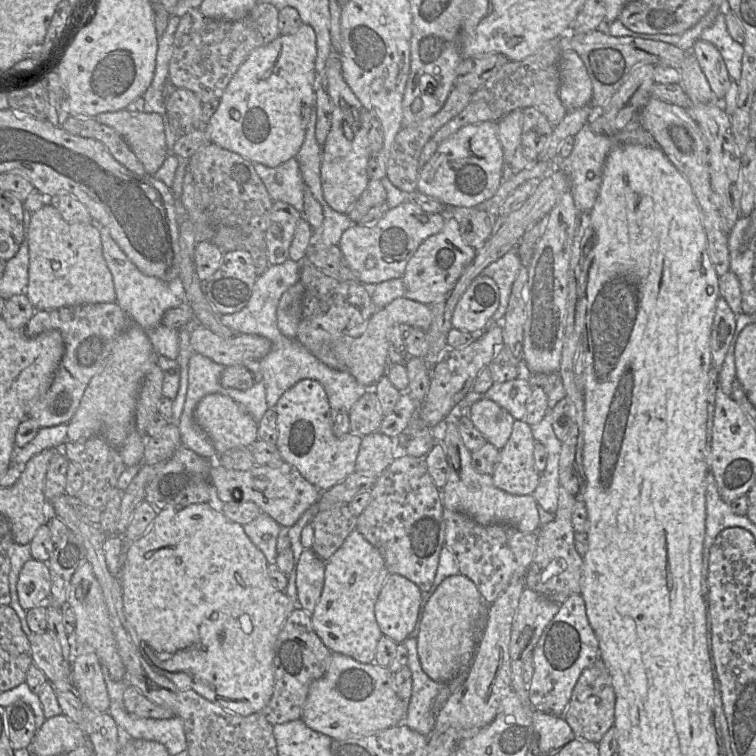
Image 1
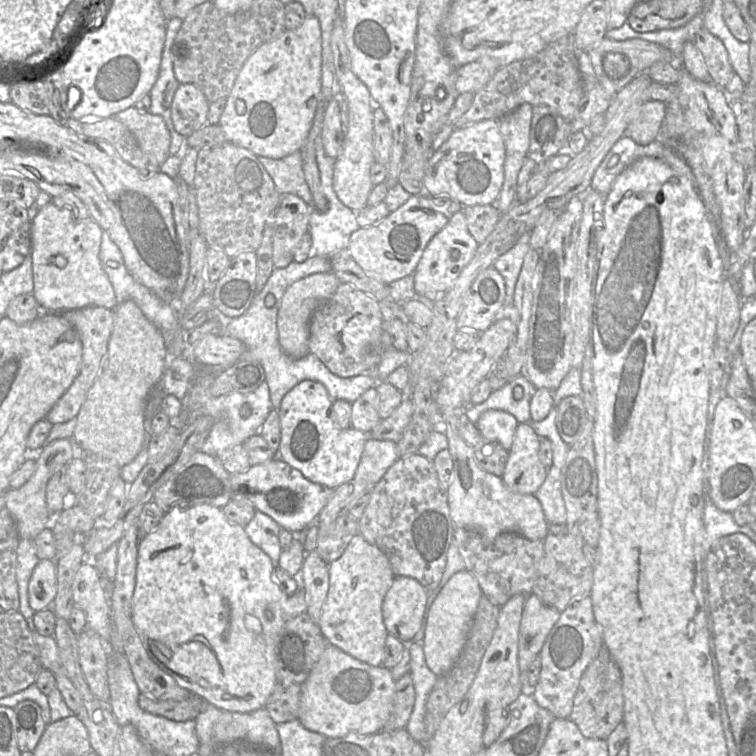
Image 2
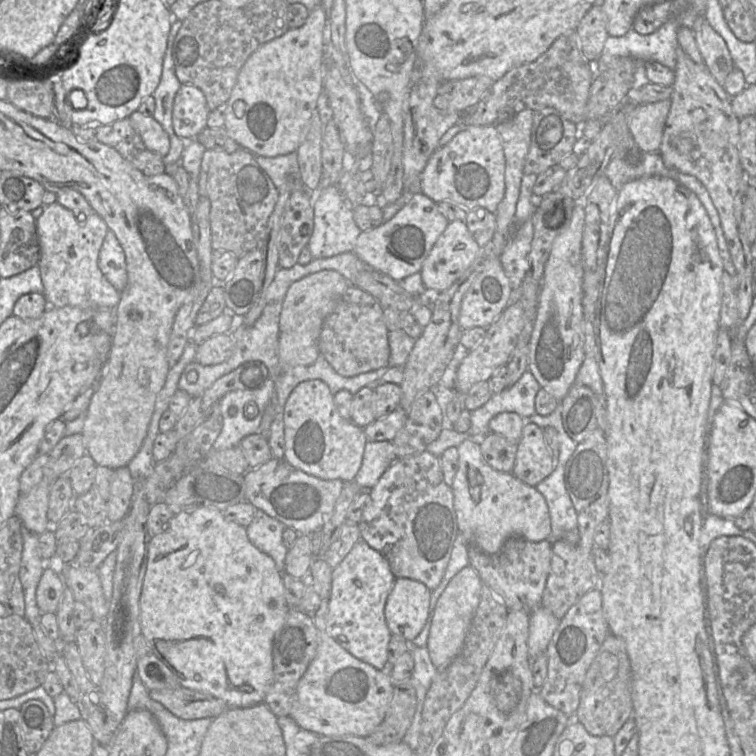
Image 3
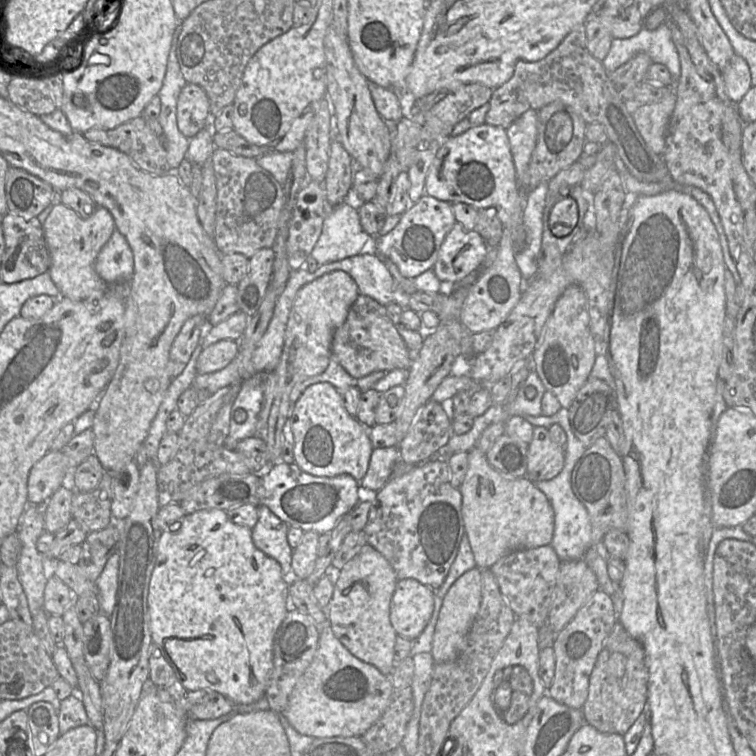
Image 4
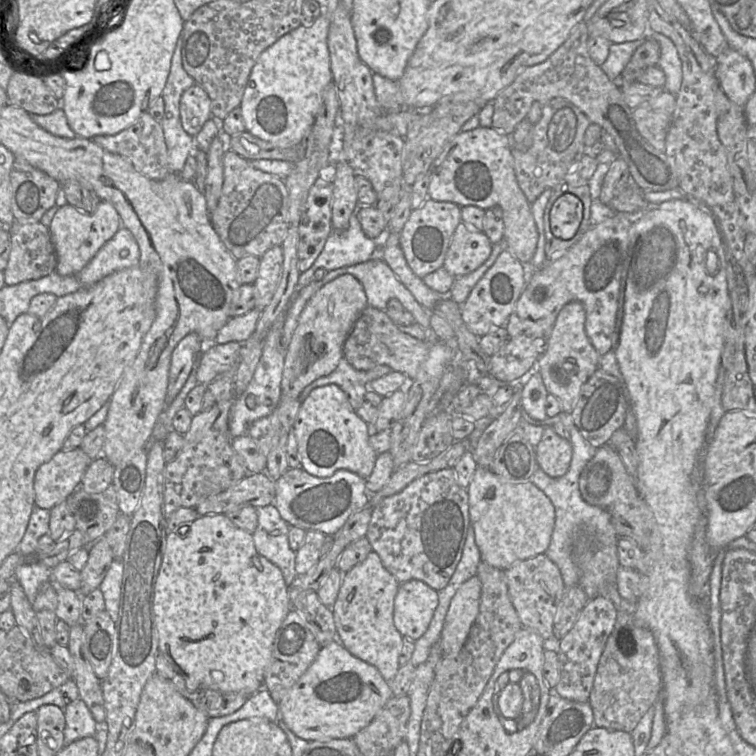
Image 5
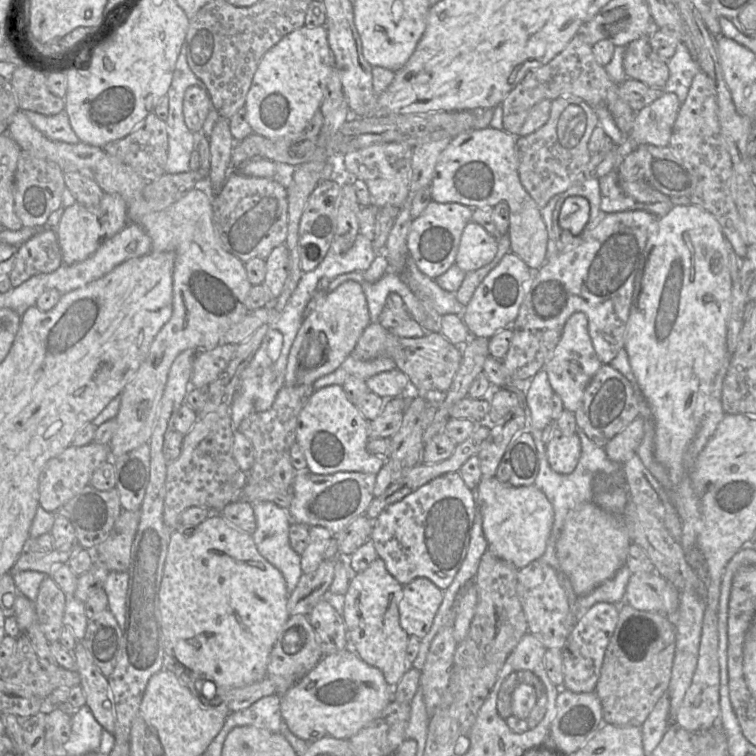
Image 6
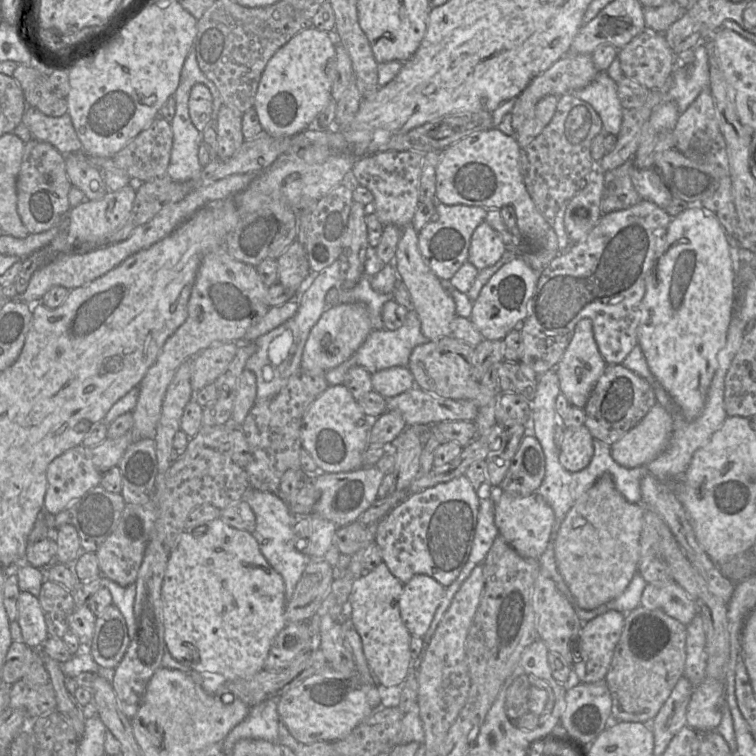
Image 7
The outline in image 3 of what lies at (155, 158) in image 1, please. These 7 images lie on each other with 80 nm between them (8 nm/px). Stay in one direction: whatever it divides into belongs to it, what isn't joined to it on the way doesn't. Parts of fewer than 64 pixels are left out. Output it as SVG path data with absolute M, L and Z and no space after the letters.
M139 110L133 112L128 120L141 136L145 146L164 158L170 150L170 139L161 124L153 116L146 116Z

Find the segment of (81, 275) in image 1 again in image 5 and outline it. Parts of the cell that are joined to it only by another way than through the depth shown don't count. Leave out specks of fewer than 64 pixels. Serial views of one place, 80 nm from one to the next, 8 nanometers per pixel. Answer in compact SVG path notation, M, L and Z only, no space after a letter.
M105 200L99 202L93 214L84 214L69 203L59 207L48 227L57 255L55 271L62 276L78 274L121 227L119 213Z

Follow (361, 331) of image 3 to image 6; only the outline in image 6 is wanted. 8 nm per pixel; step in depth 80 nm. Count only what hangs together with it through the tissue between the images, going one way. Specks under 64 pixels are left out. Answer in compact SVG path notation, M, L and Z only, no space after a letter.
M371 322L350 355L361 361L389 357L395 362L396 368L408 376L414 395L443 395L459 369L462 347L452 344L440 332L426 333L421 338L404 338L394 335L379 322Z

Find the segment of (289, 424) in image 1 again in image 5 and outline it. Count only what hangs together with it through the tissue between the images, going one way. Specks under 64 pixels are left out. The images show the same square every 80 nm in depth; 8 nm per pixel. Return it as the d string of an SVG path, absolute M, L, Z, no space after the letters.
M338 385L316 387L302 400L293 432L301 468L310 475L327 478L338 470L348 470L364 479L371 475L378 455L369 444L371 426L357 415Z

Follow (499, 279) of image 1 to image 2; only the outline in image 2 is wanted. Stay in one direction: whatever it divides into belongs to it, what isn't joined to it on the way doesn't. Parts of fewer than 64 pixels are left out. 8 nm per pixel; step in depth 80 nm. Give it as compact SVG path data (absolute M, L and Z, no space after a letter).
M525 233L509 251L500 256L492 265L505 281L506 296L504 307L513 305L515 286L524 258L530 249L530 239L531 233Z

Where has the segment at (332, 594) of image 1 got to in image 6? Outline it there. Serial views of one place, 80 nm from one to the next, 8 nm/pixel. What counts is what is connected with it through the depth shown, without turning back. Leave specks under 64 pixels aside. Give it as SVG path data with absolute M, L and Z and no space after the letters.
M377 557L367 569L364 571L358 572L354 575L354 577L351 578L349 581L348 589L346 593L343 596L343 607L341 611L341 616L343 618L343 621L345 623L346 627L346 635L347 635L347 649L353 650L354 653L361 658L365 663L378 668L386 682L390 686L396 686L404 673L410 668L410 665L406 662L406 649L408 645L409 636L408 634L403 630L403 628L400 626L399 623L399 611L398 611L398 603L402 597L402 589L403 585L401 585L386 569L384 561Z

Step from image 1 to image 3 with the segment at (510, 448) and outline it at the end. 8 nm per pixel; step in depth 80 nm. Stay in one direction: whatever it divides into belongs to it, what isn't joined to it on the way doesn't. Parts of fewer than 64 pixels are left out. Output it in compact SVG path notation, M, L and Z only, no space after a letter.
M526 423L518 444L512 474L523 483L535 487L555 469L553 458L546 448L543 429Z

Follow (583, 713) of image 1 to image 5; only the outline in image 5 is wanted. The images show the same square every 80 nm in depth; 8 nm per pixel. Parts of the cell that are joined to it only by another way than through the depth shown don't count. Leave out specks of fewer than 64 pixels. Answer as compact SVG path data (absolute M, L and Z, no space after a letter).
M617 611L615 625L610 633L599 663L589 695L596 727L631 732L650 707L662 697L662 677L659 666L659 652L652 632L639 622L633 613Z

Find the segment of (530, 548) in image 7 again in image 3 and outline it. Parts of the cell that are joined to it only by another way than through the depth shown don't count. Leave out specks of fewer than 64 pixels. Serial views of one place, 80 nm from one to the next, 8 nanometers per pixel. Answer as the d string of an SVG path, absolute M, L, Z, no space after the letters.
M465 440L458 447L459 467L452 484L454 509L458 532L463 534L469 544L482 552L492 555L497 553L510 537L521 537L530 542L547 541L551 535L549 510L544 497L535 487L529 486L512 473L499 472L483 459L477 440Z

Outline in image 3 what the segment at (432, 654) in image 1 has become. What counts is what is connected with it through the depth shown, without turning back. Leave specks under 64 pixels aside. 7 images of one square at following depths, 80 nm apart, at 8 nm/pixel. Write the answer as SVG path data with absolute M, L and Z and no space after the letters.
M467 566L449 581L439 597L434 609L426 646L431 662L437 670L446 668L461 652L480 602L481 591L482 582L479 575L472 567Z

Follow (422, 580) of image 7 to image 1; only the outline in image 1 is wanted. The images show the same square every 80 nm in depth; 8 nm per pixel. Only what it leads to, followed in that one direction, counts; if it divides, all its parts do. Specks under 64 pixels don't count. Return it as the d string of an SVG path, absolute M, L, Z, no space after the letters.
M389 574L375 603L375 617L384 636L397 644L405 642L417 624L422 595L414 582L399 574Z

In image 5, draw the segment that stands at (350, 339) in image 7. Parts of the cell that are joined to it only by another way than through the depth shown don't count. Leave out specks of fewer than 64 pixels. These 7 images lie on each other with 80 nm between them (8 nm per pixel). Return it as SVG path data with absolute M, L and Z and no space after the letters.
M343 274L327 282L307 301L287 347L281 380L281 398L298 398L306 386L337 368L343 358L344 342L367 306L363 286L351 274Z

